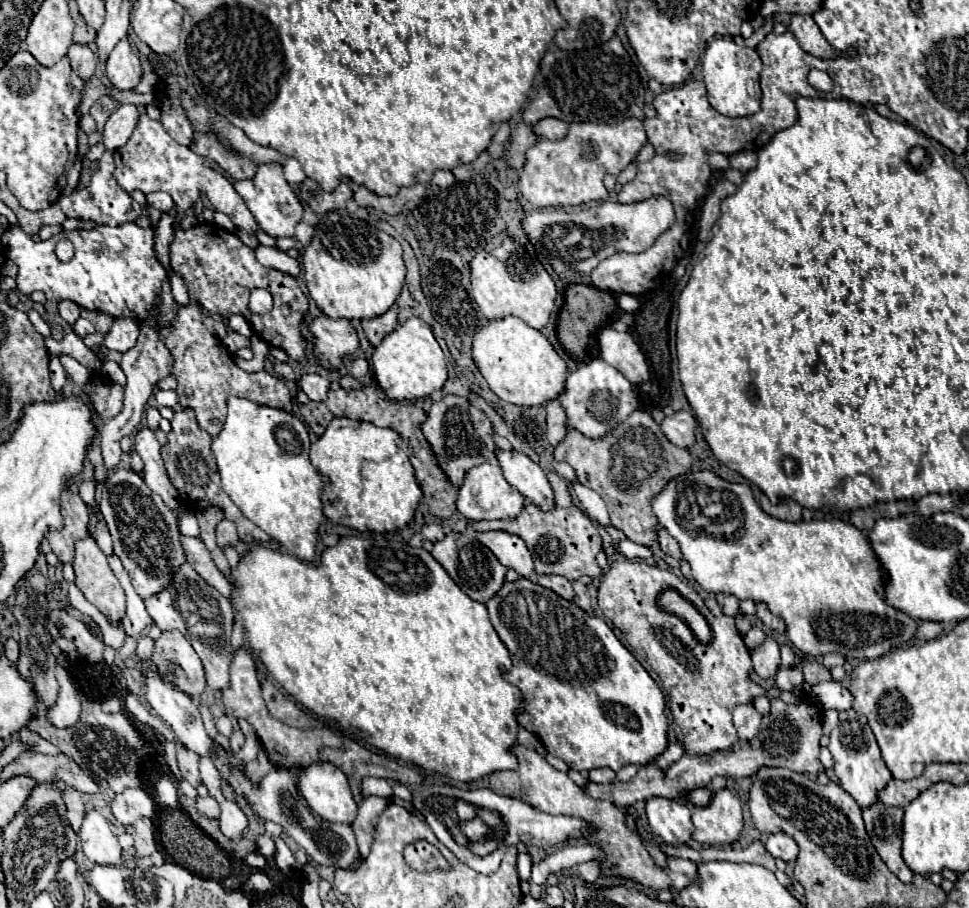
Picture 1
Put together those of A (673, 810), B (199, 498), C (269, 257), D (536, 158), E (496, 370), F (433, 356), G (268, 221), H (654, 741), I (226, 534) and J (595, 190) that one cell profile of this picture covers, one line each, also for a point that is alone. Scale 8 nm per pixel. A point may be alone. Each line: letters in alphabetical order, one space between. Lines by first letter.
A
B
C
D J
E
F
G
H
I

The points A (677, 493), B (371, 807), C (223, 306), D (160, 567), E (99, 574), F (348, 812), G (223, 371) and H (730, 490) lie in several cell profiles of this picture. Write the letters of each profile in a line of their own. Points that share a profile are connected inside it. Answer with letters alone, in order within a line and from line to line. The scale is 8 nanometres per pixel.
A H
B
C
D
E
F
G

